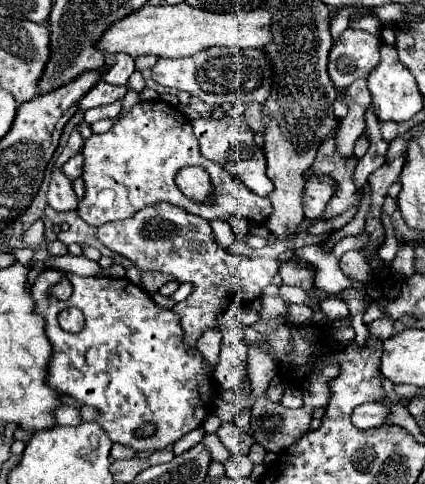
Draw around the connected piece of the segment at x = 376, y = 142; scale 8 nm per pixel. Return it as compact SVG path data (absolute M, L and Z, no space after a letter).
M366 108L366 130L368 130L368 136L370 136L370 148L358 160L358 166L354 170L356 188L362 188L368 182L368 176L384 164L386 150L388 150L388 142L384 142L382 134L380 134L378 118L374 116L374 108Z

